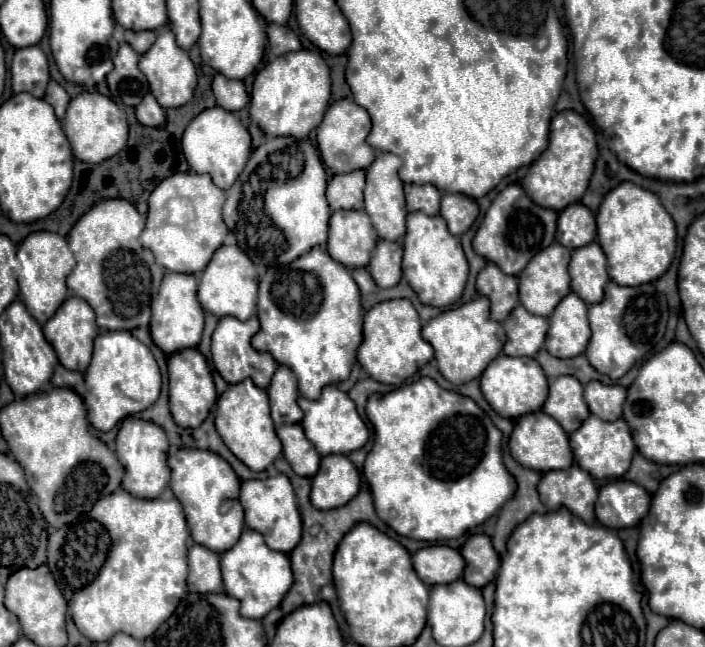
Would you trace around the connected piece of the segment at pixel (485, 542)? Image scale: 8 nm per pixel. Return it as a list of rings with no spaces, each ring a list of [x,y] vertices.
[[[472,535],[464,547],[460,549],[462,557],[466,559],[466,569],[464,569],[464,581],[468,585],[482,589],[490,581],[494,581],[498,567],[500,567],[500,557],[496,549],[492,547],[492,541],[488,535]]]

